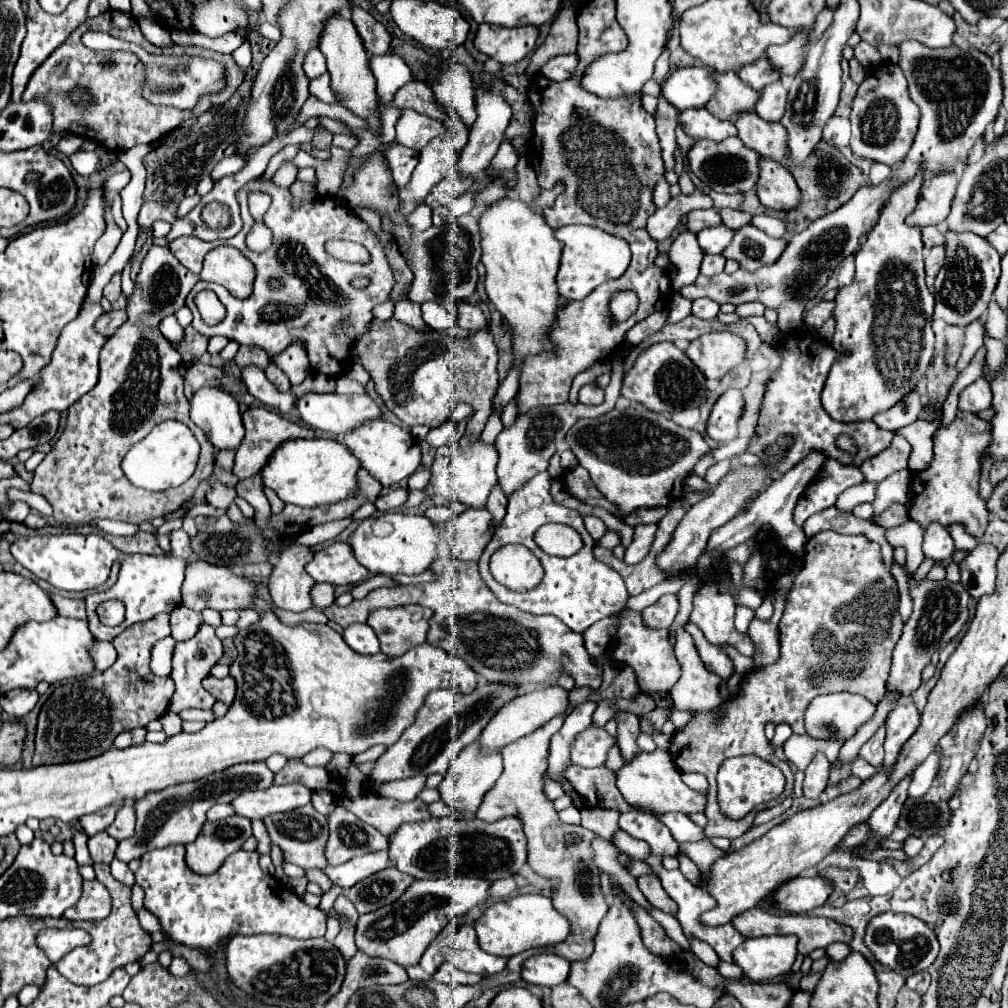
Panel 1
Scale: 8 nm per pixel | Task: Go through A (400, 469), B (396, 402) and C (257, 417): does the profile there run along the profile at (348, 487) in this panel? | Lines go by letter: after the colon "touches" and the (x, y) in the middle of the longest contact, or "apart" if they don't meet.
A: touches (351, 452)
B: apart
C: touches (281, 445)

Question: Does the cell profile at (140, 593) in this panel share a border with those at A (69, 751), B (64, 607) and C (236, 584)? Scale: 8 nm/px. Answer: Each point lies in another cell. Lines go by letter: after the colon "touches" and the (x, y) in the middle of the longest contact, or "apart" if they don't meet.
A: touches (140, 622)
B: touches (85, 609)
C: touches (183, 580)

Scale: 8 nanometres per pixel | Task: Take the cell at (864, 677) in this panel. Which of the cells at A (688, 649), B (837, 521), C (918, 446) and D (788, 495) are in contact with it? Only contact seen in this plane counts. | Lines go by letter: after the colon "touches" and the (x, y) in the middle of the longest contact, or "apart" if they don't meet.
A: touches (711, 708)
B: touches (857, 533)
C: apart
D: touches (804, 549)

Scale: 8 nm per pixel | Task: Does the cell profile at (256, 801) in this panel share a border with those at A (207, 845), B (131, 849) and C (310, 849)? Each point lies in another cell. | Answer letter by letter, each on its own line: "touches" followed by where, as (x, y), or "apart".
A: touches (243, 816)
B: touches (251, 790)
C: touches (285, 811)

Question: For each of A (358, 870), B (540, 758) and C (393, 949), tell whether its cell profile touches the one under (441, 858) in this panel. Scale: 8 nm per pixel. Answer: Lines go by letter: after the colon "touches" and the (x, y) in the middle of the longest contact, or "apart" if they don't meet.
A: touches (390, 857)
B: touches (520, 823)
C: touches (432, 878)

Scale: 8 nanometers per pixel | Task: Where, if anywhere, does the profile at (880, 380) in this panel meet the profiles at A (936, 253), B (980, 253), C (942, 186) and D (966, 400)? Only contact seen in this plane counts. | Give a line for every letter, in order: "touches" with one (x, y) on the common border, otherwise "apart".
A: touches (924, 263)
B: touches (934, 304)
C: touches (915, 208)
D: apart

